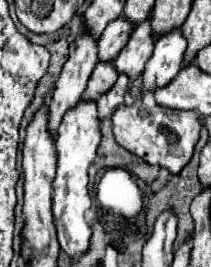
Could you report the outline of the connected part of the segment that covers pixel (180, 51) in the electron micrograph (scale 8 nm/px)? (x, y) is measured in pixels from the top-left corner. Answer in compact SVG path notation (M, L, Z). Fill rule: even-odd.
M172 30L170 34L158 38L154 44L154 54L146 62L146 70L142 72L140 92L154 92L156 88L166 86L182 68L186 52L186 40L180 30Z

